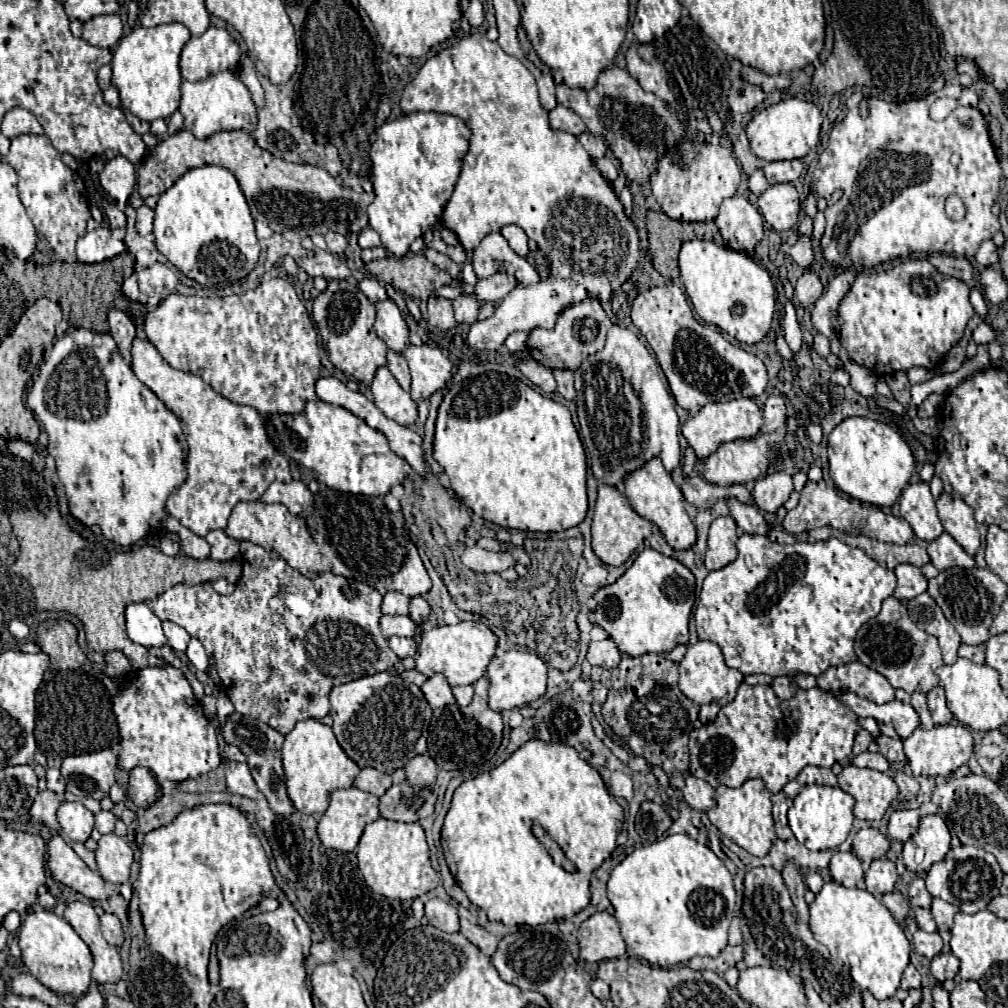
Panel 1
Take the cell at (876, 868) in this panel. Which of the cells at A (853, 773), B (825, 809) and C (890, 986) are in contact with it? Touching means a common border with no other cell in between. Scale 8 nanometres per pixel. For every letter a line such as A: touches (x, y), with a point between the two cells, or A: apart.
A: apart
B: apart
C: touches (871, 893)

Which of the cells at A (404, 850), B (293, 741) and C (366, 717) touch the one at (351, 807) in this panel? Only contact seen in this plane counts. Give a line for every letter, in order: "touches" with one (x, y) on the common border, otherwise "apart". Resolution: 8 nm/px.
A: touches (363, 831)
B: touches (331, 795)
C: apart

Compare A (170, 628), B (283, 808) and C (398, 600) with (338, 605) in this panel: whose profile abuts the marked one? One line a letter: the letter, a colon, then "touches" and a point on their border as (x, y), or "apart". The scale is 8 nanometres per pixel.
A: touches (179, 626)
B: touches (262, 721)
C: touches (381, 605)

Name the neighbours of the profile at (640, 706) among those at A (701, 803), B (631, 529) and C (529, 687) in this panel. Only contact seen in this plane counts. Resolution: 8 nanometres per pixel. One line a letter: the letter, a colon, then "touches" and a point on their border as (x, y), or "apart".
A: touches (684, 782)
B: apart
C: apart

